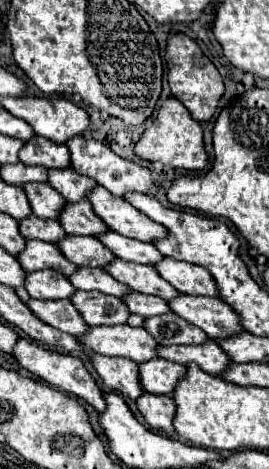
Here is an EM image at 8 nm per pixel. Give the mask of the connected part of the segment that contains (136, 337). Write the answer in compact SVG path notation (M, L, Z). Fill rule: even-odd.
M128 324L90 326L86 336L76 338L86 350L106 356L126 356L134 362L146 362L158 356L158 342L144 328L132 328Z

